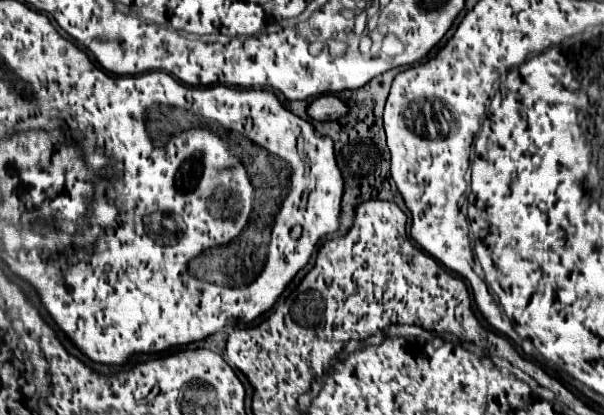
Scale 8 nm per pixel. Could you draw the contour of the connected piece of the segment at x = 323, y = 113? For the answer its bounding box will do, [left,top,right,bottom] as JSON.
[307,95,347,121]

